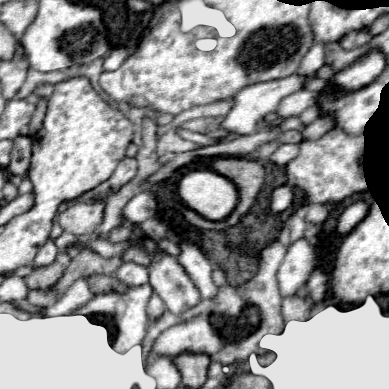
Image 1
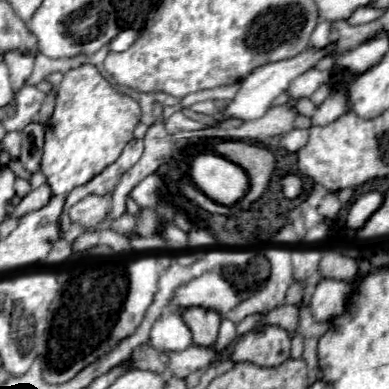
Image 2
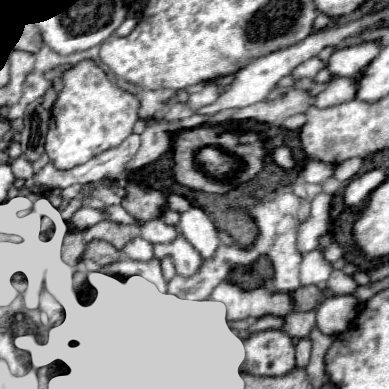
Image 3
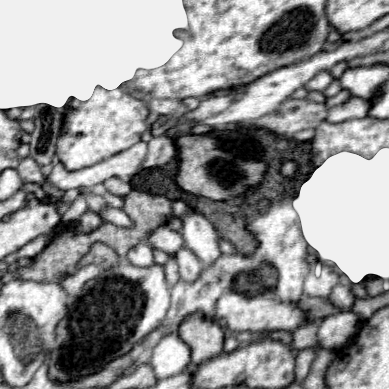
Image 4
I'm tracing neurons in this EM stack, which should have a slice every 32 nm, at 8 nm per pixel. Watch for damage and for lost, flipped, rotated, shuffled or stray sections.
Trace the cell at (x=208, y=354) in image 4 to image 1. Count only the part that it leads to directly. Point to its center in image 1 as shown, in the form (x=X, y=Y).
(x=194, y=368)

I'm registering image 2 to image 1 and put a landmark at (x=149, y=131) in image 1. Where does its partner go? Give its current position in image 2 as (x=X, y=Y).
(x=157, y=111)

